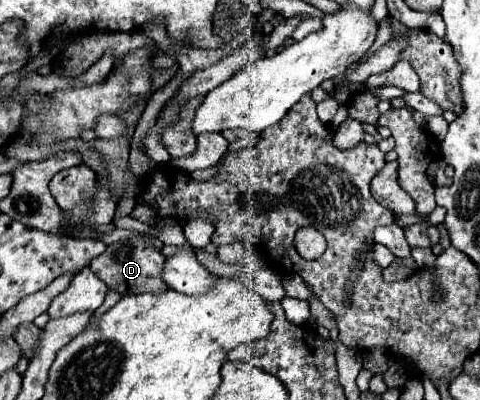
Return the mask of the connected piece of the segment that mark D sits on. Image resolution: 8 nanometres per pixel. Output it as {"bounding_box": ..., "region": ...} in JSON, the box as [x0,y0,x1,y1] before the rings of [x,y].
{"bounding_box":[89,238,169,296],"region":[[[131,238],[131,240],[119,240],[109,244],[107,250],[101,256],[97,256],[89,268],[111,290],[125,296],[125,294],[143,294],[143,292],[153,292],[153,294],[167,292],[169,286],[161,280],[163,264],[165,264],[165,256],[157,248],[147,244],[143,238]]]}

